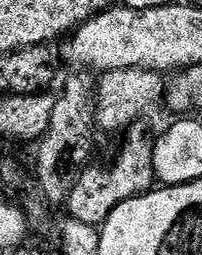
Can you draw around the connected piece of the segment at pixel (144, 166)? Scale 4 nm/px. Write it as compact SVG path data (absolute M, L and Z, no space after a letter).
M145 122L132 124L124 133L125 141L117 152L117 157L104 168L98 162L90 163L81 172L81 177L71 190L67 205L68 215L79 222L87 222L94 226L105 223L106 218L123 202L136 196L144 196L146 192L154 191L157 175L155 174L155 132L145 125Z

